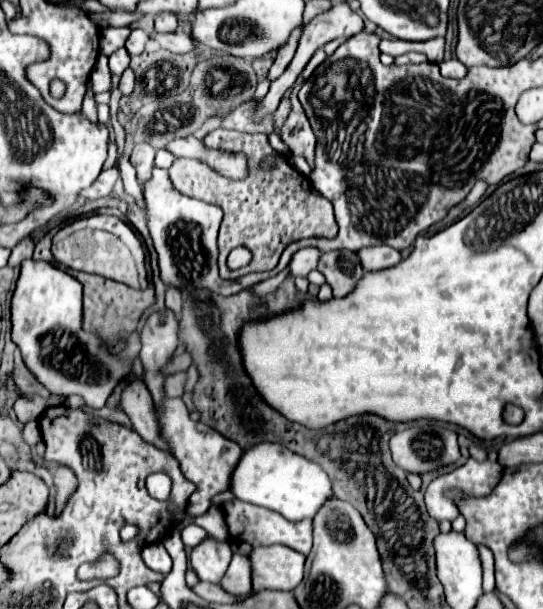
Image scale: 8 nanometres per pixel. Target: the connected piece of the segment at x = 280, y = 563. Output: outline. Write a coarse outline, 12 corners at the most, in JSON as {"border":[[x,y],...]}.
{"border":[[280,544],[250,552],[252,588],[294,590],[306,556]]}

